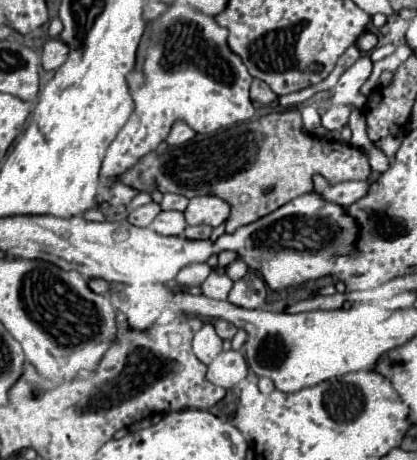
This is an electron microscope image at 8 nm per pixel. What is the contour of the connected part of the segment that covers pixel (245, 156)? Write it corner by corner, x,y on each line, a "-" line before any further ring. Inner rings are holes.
293,109
233,125
221,133
195,135
193,141
183,147
169,147
169,153
163,155
149,153
121,175
121,183
147,193
159,189
189,199
197,195
221,197
231,205
231,221
245,225
313,191
313,175
323,175
329,183
365,181
371,177
371,167
361,149
337,139
303,133
301,113

